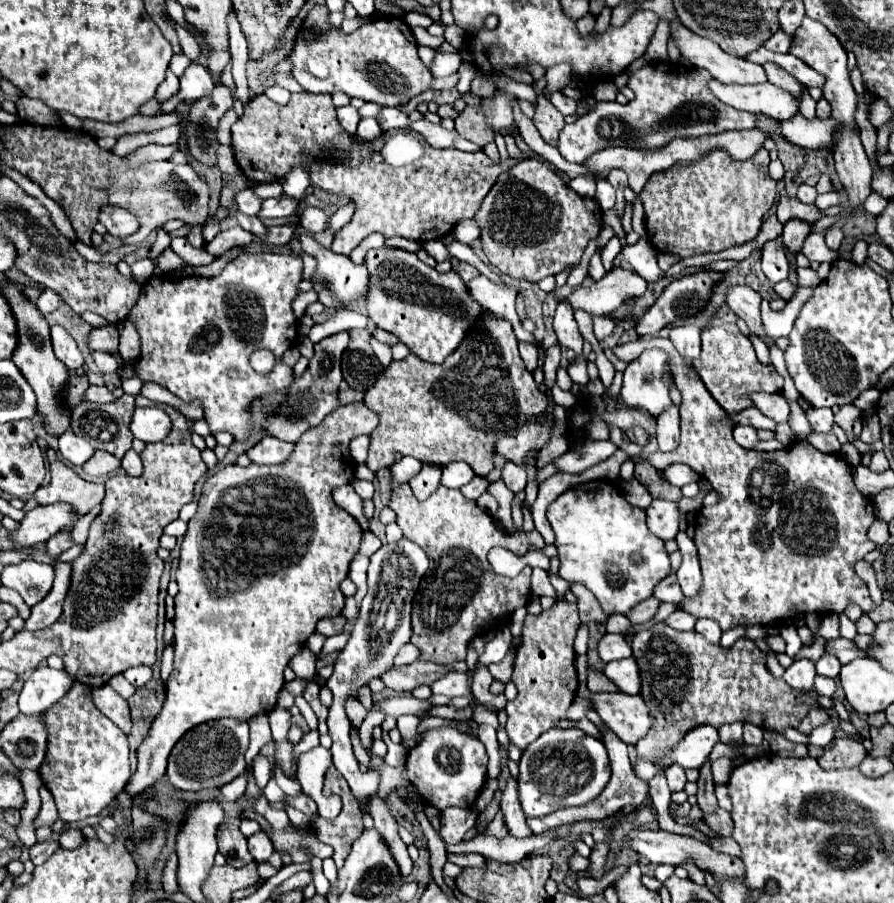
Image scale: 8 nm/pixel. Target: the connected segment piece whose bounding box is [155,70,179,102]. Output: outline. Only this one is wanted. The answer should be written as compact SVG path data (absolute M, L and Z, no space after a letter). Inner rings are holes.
M167 70L167 78L163 80L163 84L157 88L157 100L159 102L165 102L165 100L169 100L171 96L175 96L177 94L177 90L179 90L179 78L171 72L171 70Z

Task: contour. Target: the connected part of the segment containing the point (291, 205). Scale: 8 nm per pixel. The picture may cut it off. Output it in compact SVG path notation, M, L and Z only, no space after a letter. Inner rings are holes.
M269 198L263 200L261 210L259 210L259 218L287 218L291 214L295 214L297 204L291 198Z

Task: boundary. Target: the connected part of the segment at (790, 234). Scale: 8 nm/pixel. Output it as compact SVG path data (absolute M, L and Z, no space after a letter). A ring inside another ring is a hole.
M791 218L787 224L785 224L785 230L783 230L783 234L781 234L781 240L783 240L783 244L791 250L791 252L799 252L801 250L801 246L803 246L803 242L805 242L805 238L809 236L809 232L811 232L811 224L809 222L805 222L805 220L801 220L801 218Z

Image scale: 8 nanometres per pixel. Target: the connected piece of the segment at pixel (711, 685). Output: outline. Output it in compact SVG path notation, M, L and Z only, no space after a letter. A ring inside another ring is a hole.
M659 622L651 626L649 630L637 632L633 636L633 656L637 658L639 670L641 670L641 696L653 716L657 716L657 722L653 730L645 738L637 742L637 754L645 760L655 760L661 750L675 746L685 732L699 724L711 724L719 728L721 724L731 724L735 720L755 724L763 730L783 730L787 726L797 726L811 706L817 704L817 692L813 694L799 694L797 690L791 690L785 680L773 678L763 662L763 652L755 646L751 640L737 640L731 650L723 652L719 644L709 644L701 634L695 630L691 632L679 632L667 626L665 622Z

